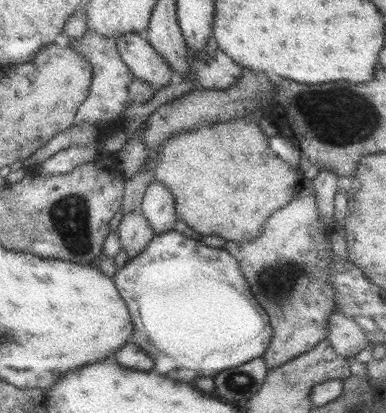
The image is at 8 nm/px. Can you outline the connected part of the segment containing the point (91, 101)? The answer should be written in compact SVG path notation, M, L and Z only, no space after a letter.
M88 28L84 31L80 40L67 40L60 38L60 41L67 48L70 48L79 56L83 56L92 67L92 78L86 98L78 105L74 124L81 122L120 122L123 118L123 110L130 102L127 93L127 86L133 79L130 69L122 62L115 44L115 38L106 38L96 34Z

